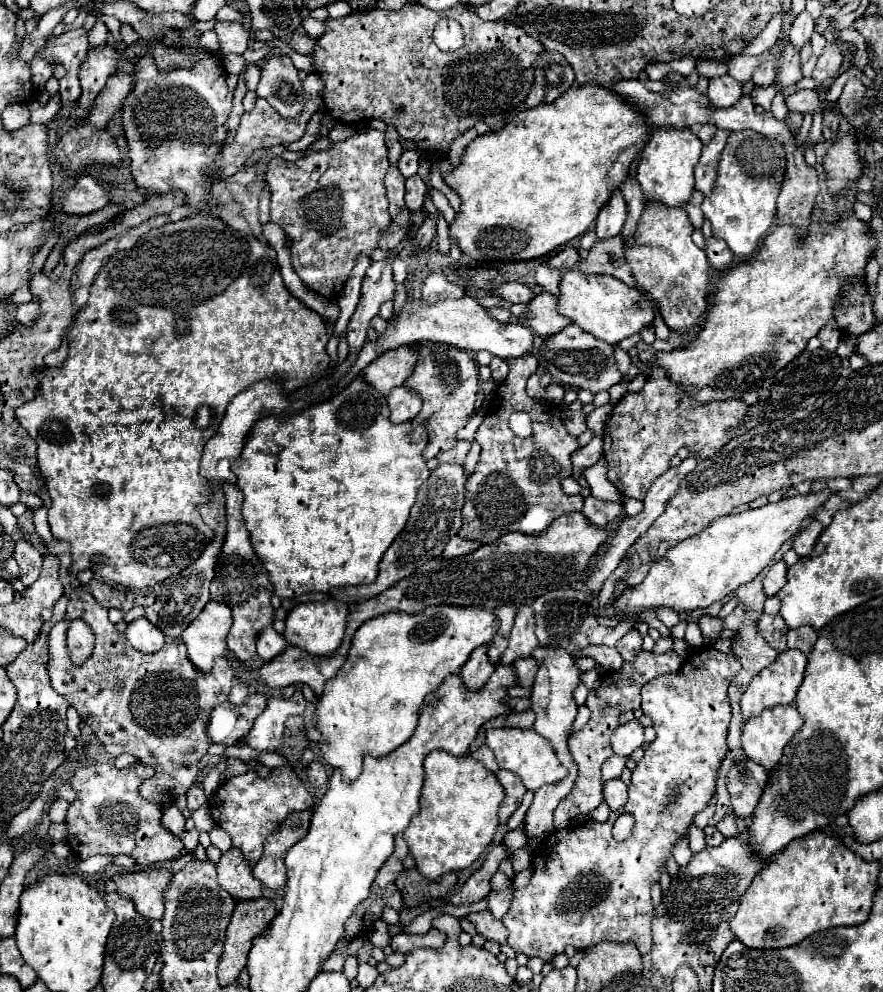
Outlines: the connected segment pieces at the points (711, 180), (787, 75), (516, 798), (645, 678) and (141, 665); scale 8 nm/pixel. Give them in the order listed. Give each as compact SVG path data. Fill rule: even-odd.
M718 131L714 135L714 139L704 145L702 149L702 155L700 155L700 161L694 169L694 177L696 177L696 191L700 191L704 197L710 197L712 195L712 189L714 189L714 183L716 183L716 173L718 173L718 163L720 163L720 153L726 145L726 139L728 139L730 131Z
M788 45L786 47L786 57L784 57L784 63L782 63L782 69L780 69L776 81L782 87L786 87L786 85L792 85L792 83L796 83L800 79L802 79L802 73L800 73L800 55L798 55L798 51L792 45Z
M500 769L500 771L496 773L496 777L498 777L498 781L502 783L502 787L504 787L504 791L506 791L506 797L504 797L504 801L502 801L500 809L498 809L498 819L500 819L502 825L506 825L508 817L510 817L510 815L518 809L518 805L522 803L522 797L524 797L524 793L526 793L526 787L524 787L524 783L518 779L518 775L514 775L514 773L510 773L510 771Z
M640 651L640 655L632 661L632 663L624 663L618 671L606 671L602 675L602 683L598 689L588 693L586 699L586 707L590 709L590 721L584 725L584 729L576 731L570 741L568 741L568 749L578 765L578 779L572 787L572 791L560 801L560 805L554 811L554 827L562 829L570 823L570 819L574 819L576 815L586 815L588 811L596 809L602 803L602 777L600 777L600 767L602 763L612 755L610 749L610 735L614 733L614 729L618 727L618 717L624 711L630 711L634 707L640 705L640 689L652 681L658 675L664 673L676 673L682 667L682 657L674 651L664 653L664 655L656 655L650 651Z
M68 595L68 607L62 621L48 633L50 683L96 733L110 755L134 755L140 763L154 769L152 783L140 785L140 795L160 807L174 805L198 777L200 761L206 757L210 711L224 703L232 687L232 669L224 659L216 659L212 675L200 675L188 663L184 645L168 641L158 653L146 655L136 651L124 633L108 619L108 611L92 595ZM72 621L86 621L94 635L96 647L84 665L74 665L66 647L66 631Z

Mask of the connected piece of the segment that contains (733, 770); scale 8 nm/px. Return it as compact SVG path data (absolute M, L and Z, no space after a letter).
M744 761L744 763L736 763L730 767L728 771L728 793L732 797L732 809L738 817L746 819L752 817L752 811L758 807L760 797L764 793L764 787L768 783L768 773L764 773L764 767L758 767L752 761Z

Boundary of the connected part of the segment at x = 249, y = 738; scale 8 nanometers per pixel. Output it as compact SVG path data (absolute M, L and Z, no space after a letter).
M298 691L290 699L276 697L268 701L268 707L258 715L254 727L240 743L246 743L250 749L274 753L284 745L284 719L290 715L300 715L306 709L306 699Z

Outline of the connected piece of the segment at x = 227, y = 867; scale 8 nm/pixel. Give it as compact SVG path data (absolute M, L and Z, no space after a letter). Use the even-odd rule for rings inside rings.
M228 849L216 867L218 885L228 891L236 901L262 897L262 883L252 877L252 865L248 859L244 859L240 849Z

